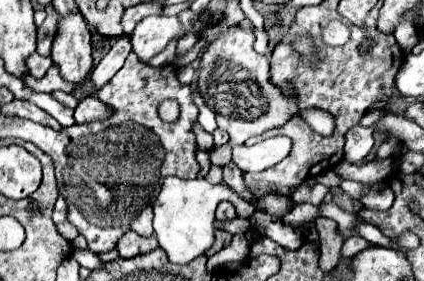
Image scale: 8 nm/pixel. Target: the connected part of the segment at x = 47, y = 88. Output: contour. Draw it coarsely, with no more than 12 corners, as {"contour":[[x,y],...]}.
{"contour":[[56,65],[42,79],[26,77],[30,89],[52,93],[70,91],[72,83],[60,77]]}

